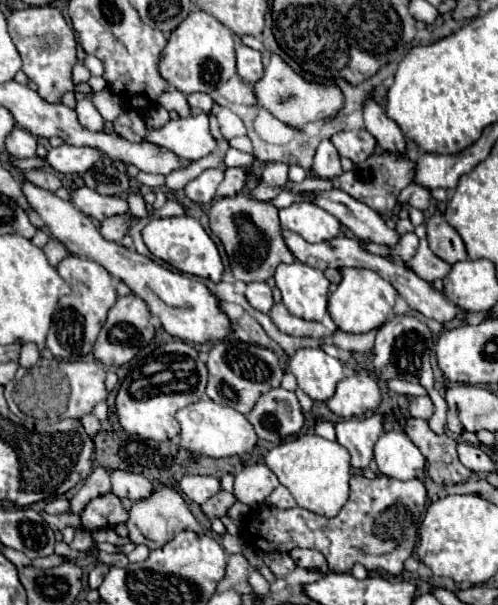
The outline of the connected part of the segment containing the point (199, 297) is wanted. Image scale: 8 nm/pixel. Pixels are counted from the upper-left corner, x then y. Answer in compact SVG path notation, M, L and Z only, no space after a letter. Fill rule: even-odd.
M22 181L22 191L30 207L48 225L50 233L58 241L62 241L70 253L78 257L88 257L100 263L112 277L122 279L132 289L132 293L136 293L138 297L146 301L146 305L150 307L150 313L160 319L162 327L172 337L178 337L186 343L208 343L208 341L226 339L232 333L232 321L228 321L228 315L220 309L220 299L204 283L200 283L198 279L186 277L184 273L170 271L144 255L126 249L120 243L102 239L102 235L92 225L92 221L80 209L76 209L70 201L64 201L58 195L36 187L30 181ZM172 305L190 305L190 307L172 307Z

